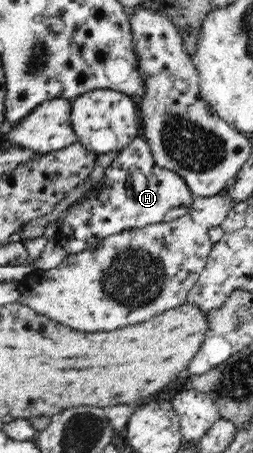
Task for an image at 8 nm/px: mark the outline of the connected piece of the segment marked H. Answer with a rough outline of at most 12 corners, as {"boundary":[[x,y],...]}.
{"boundary":[[138,137],[63,212],[66,255],[176,220],[194,200]]}

